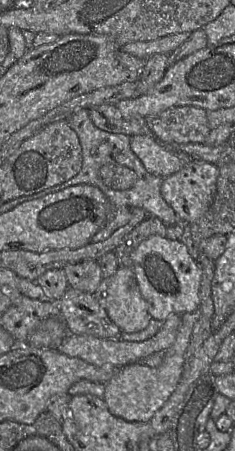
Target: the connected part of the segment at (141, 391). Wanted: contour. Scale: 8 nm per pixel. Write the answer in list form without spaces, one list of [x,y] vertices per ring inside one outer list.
[[[200,308],[190,313],[181,315],[181,323],[173,345],[164,351],[162,363],[158,367],[149,367],[142,363],[132,363],[120,367],[114,376],[105,383],[105,391],[103,399],[110,413],[118,418],[129,422],[148,422],[154,414],[165,404],[171,394],[177,388],[181,379],[183,367],[185,363],[185,354],[190,344],[190,339],[195,323],[200,318]]]

